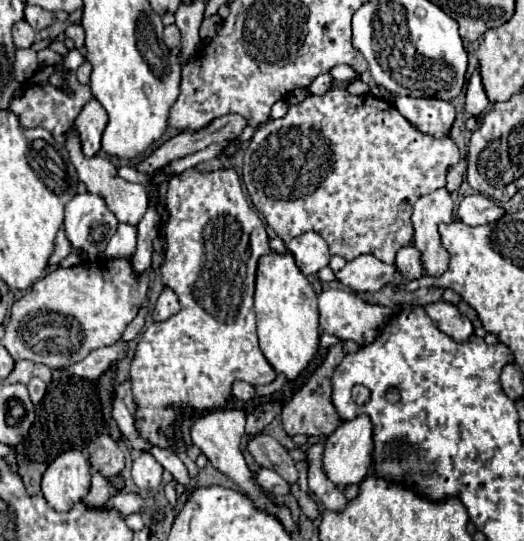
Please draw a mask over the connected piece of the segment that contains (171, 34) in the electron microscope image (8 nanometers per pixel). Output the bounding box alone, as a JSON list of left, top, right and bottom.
[164,24,180,48]

